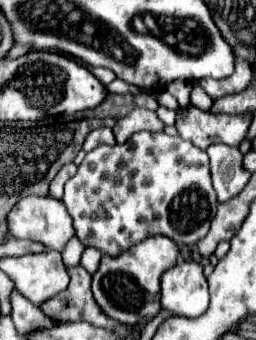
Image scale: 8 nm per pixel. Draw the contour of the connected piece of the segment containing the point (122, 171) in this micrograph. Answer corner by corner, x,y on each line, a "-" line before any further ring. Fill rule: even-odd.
140,131
122,145
90,151
78,173
68,179
62,201
74,219
80,243
110,257
154,235
166,235
178,245
198,243
208,233
218,203
206,151
164,131

